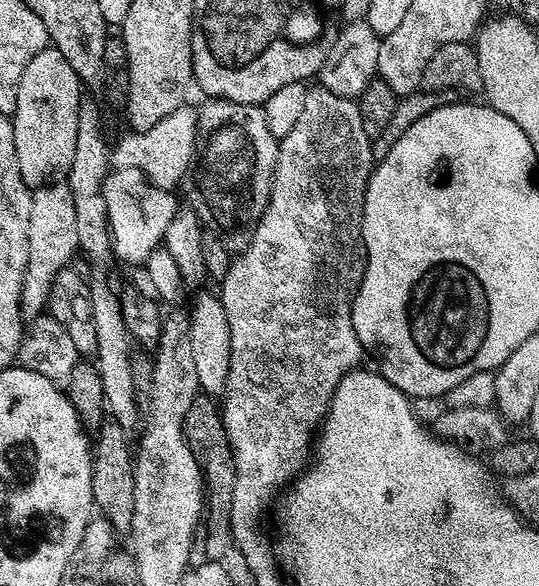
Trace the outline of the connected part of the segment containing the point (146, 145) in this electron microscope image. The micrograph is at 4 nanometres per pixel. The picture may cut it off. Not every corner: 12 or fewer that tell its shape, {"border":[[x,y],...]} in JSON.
{"border":[[184,105],[153,129],[128,130],[112,168],[141,169],[174,192],[195,155],[197,111]]}

